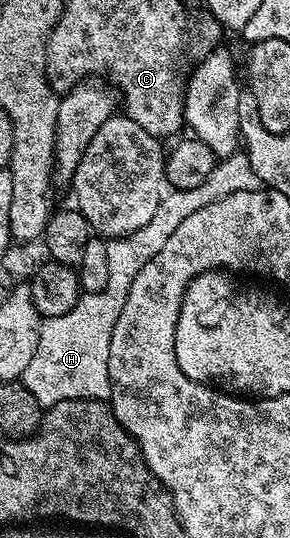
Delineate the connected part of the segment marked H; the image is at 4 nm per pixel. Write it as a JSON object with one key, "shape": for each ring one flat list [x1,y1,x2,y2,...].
{"shape":[[248,153,231,154,229,158,217,161,214,172,210,172,210,176,206,176,198,188,169,189,161,197,158,212,154,212,154,220,150,220,146,228,138,228,138,232,128,234,125,238,111,239,106,248,106,260,110,260,110,280,106,288,97,294,81,296,74,308,66,312,66,316,41,321,34,360,30,360,22,376,25,388,35,396,38,404,47,408,62,400,75,398,111,399,112,381,108,367,110,335,114,332,114,324,118,324,122,304,126,304,130,284,134,284,134,276,138,276,142,264,150,261,166,245,166,240,170,240,171,234,193,212,198,212,198,208,206,208,206,204,214,204,214,200,222,200,222,196,230,196,234,192,254,192,261,186,260,177,258,172,254,172,254,164,250,164]]}

